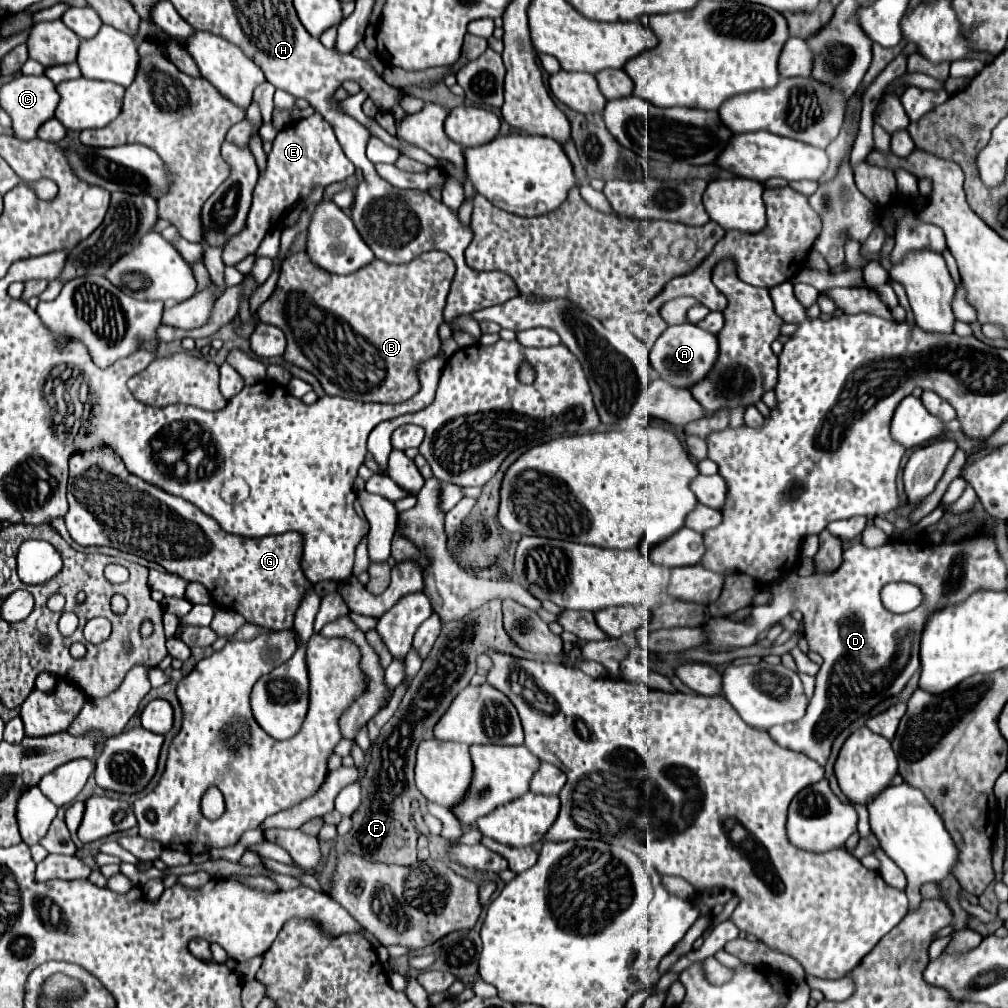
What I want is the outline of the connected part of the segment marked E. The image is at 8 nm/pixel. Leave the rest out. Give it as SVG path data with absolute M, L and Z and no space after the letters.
M314 112L306 120L298 120L286 126L272 142L272 152L268 156L264 172L258 176L258 184L254 188L252 206L246 218L246 226L222 248L222 262L224 266L234 266L242 258L256 252L262 238L282 220L282 214L298 202L298 198L310 194L310 190L320 184L328 186L334 182L342 182L354 174L354 164L342 152L332 126L324 120L322 114Z

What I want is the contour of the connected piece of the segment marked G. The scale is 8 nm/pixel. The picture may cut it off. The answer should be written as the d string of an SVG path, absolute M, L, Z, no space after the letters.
M94 446L90 452L76 452L68 462L68 512L64 516L66 528L74 542L80 546L110 546L128 554L142 556L150 562L160 564L166 572L180 576L186 582L200 582L214 606L234 610L246 618L246 622L268 628L268 630L290 630L294 614L300 606L304 590L312 588L300 568L302 558L302 536L296 532L286 532L280 536L266 536L260 540L250 540L242 536L228 534L220 524L202 514L198 508L182 498L166 494L142 478L126 472L122 458L110 446Z

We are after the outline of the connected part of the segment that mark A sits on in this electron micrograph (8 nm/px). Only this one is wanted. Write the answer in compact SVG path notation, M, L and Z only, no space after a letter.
M694 324L668 326L662 332L662 336L656 340L656 344L650 352L650 362L652 362L654 370L660 374L660 378L678 388L688 388L696 382L700 382L710 372L710 366L716 362L716 358L718 358L716 336Z

